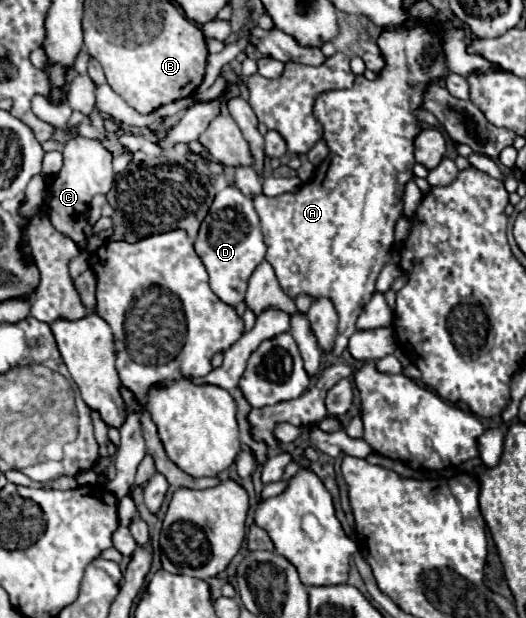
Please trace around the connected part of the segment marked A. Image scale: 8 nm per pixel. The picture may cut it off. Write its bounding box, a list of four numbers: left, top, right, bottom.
[254,18,448,356]

